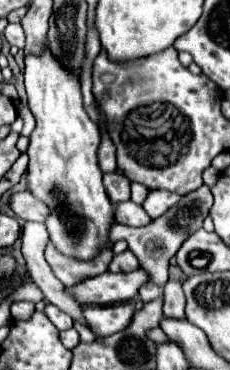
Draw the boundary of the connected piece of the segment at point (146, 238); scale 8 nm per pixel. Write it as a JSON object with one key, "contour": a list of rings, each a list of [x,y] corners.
{"contour":[[[202,184],[198,190],[186,194],[180,198],[180,202],[176,206],[172,206],[164,216],[152,220],[152,224],[142,226],[142,228],[132,228],[132,226],[122,226],[122,224],[112,224],[108,230],[108,240],[116,242],[116,240],[126,240],[128,248],[138,256],[140,266],[150,274],[150,280],[156,284],[166,284],[168,282],[168,266],[170,266],[170,258],[178,252],[178,248],[182,246],[182,242],[186,240],[186,236],[190,236],[192,232],[202,228],[202,220],[208,216],[212,204],[212,192],[206,184]]]}

